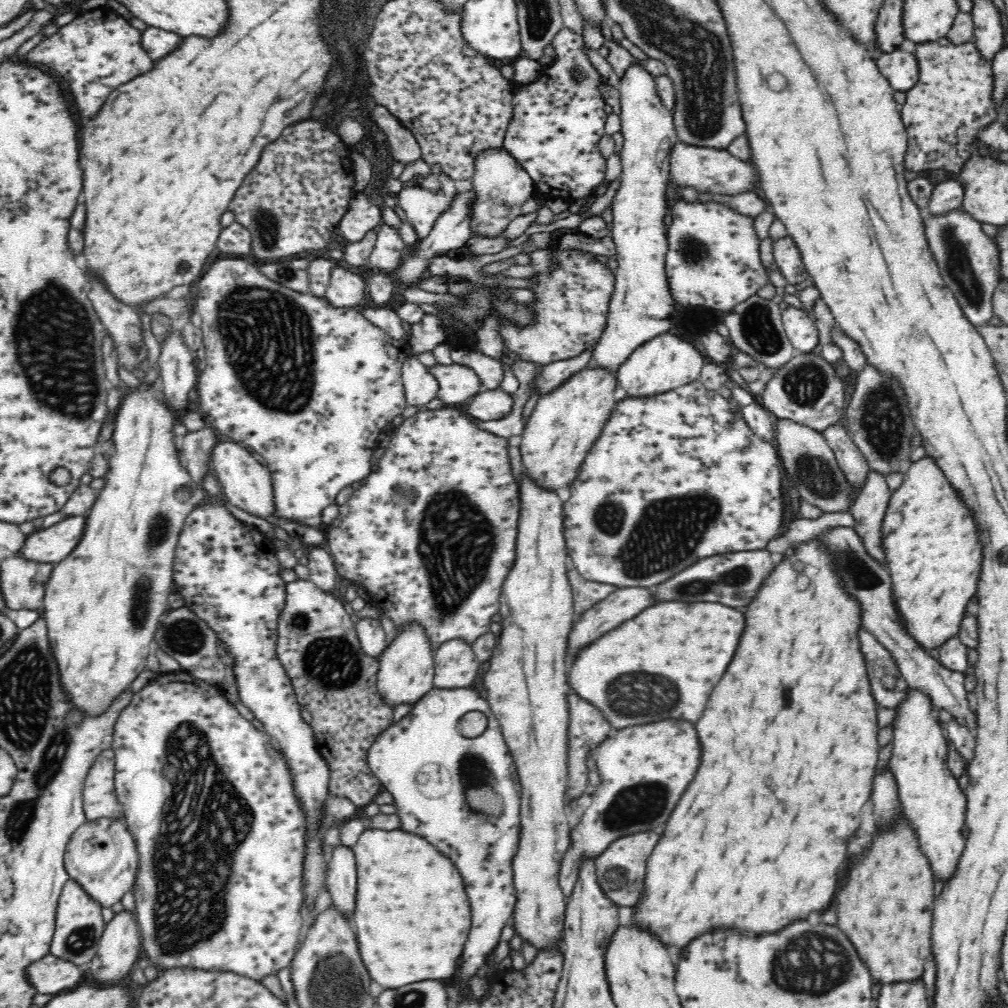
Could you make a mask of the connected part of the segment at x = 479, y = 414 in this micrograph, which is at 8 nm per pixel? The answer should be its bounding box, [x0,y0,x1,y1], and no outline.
[464,389,512,422]

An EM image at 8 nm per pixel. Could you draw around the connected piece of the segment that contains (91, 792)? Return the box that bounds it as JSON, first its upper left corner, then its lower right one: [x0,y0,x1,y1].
[83,749,123,821]

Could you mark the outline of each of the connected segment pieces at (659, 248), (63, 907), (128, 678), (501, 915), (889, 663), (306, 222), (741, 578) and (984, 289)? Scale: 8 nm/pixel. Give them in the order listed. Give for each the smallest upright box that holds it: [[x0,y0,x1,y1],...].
[[589,65,679,373],[49,881,105,967],[42,375,210,714],[367,686,522,983],[859,628,909,709],[228,119,358,258],[650,549,776,608],[923,211,1002,326]]

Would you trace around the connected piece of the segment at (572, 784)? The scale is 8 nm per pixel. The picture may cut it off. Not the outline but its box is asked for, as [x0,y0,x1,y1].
[566,693,614,804]

